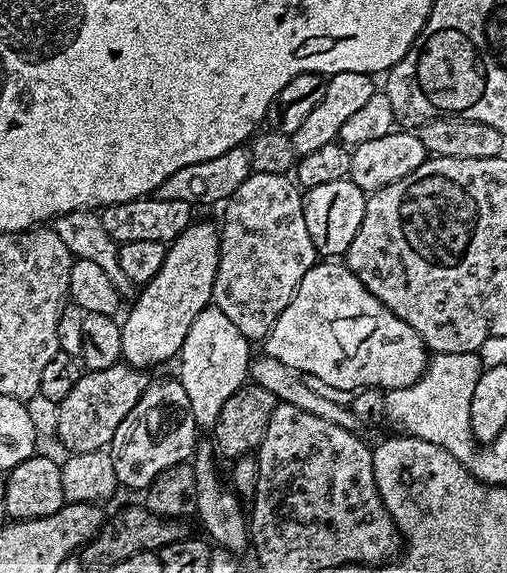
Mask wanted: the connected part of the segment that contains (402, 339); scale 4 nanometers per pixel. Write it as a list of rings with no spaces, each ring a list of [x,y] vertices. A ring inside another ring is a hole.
[[[315,263],[300,279],[293,299],[284,307],[280,319],[272,327],[272,331],[264,342],[265,356],[280,359],[280,363],[288,363],[288,367],[299,369],[302,374],[316,375],[331,387],[357,391],[360,389],[403,389],[422,378],[426,369],[428,350],[404,319],[400,319],[350,269],[342,263]]]

